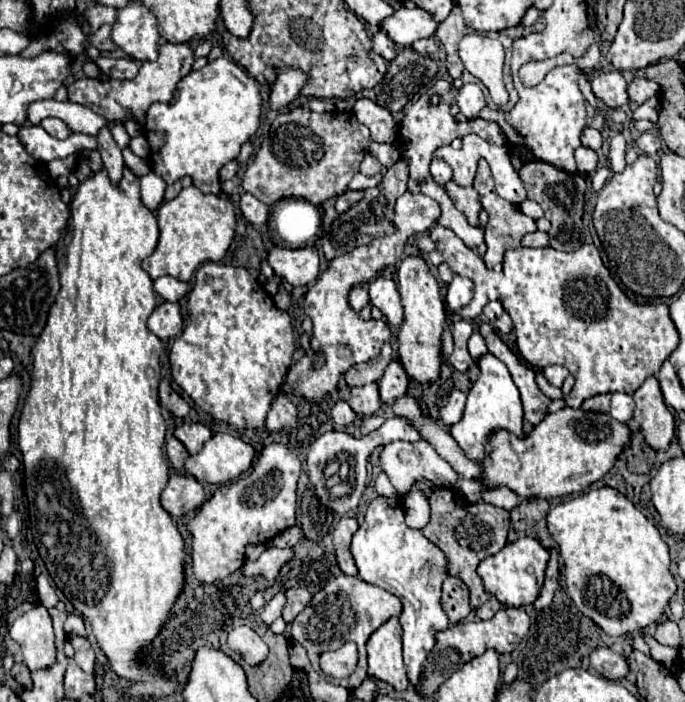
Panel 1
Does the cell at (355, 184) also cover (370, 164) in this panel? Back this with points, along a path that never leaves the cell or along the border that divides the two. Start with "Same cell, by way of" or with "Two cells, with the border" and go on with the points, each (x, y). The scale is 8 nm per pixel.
Two cells, with the border (360, 171), (363, 174), (366, 174), (367, 176), (373, 177), (375, 174), (378, 174), (380, 171), (384, 170)

